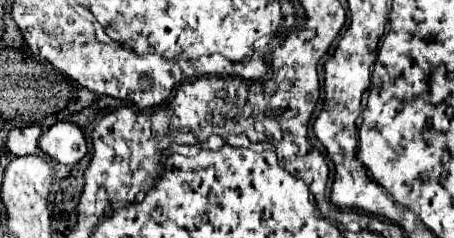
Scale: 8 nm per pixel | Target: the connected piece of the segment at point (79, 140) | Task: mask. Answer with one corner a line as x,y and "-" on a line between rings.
60,121
46,129
38,139
38,147
44,155
62,165
76,165
88,151
84,133
70,121

